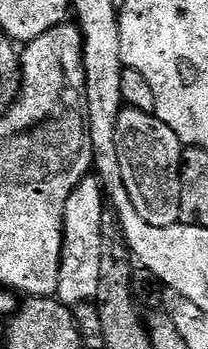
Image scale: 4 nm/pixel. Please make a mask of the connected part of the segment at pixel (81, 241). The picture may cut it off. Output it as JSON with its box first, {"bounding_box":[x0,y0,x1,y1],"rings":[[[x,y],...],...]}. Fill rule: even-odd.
{"bounding_box":[55,176,107,308],"rings":[[[86,176],[67,196],[67,204],[63,208],[63,248],[59,264],[59,284],[55,295],[58,302],[70,308],[93,302],[99,292],[99,267],[101,267],[101,246],[103,245],[103,216],[107,212],[107,199],[101,185],[101,179],[96,176]]]}

